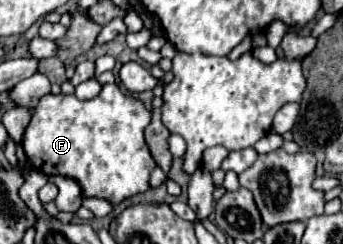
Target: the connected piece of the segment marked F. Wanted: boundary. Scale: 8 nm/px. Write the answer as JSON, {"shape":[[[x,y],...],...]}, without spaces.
{"shape":[[[104,85],[100,95],[88,101],[80,101],[74,95],[44,95],[36,111],[32,113],[30,125],[24,133],[24,149],[30,165],[44,175],[66,175],[76,179],[84,187],[86,197],[106,199],[110,203],[120,203],[126,197],[136,193],[144,193],[150,189],[150,173],[156,167],[150,151],[144,143],[144,129],[150,123],[150,111],[146,111],[144,103],[134,99],[132,95],[124,95],[118,85]]]}

